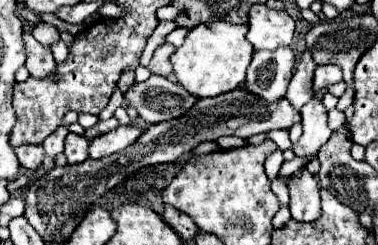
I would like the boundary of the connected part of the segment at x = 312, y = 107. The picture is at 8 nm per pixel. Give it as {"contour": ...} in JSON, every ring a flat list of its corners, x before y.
{"contour":[[309,101,301,109,303,117,303,135,291,149,297,157,315,157,319,147,331,137,331,129,327,125,327,109,321,101]]}

